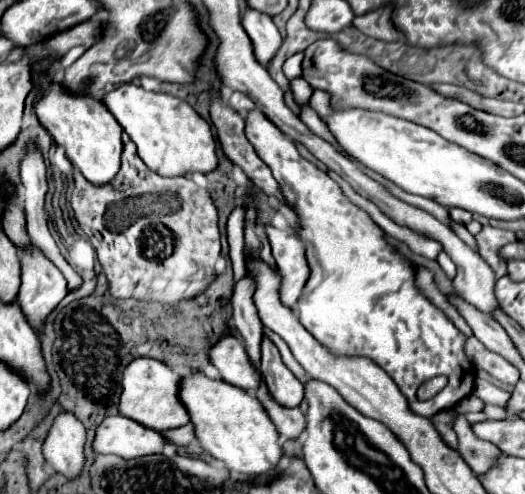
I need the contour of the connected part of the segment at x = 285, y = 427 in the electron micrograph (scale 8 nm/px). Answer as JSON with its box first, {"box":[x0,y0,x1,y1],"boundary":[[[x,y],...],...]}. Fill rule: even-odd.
{"box":[256,380,306,438],"boundary":[[[262,380],[262,384],[260,384],[260,388],[256,390],[256,398],[260,400],[260,404],[264,406],[264,410],[266,410],[268,416],[272,418],[274,426],[278,428],[278,434],[282,434],[284,438],[298,438],[298,436],[302,434],[302,430],[306,428],[306,418],[304,418],[304,414],[302,414],[298,408],[286,408],[286,406],[282,406],[282,404],[278,404],[278,402],[270,396],[270,392],[268,392],[268,388],[266,388],[266,384],[264,384],[264,380]]]}

